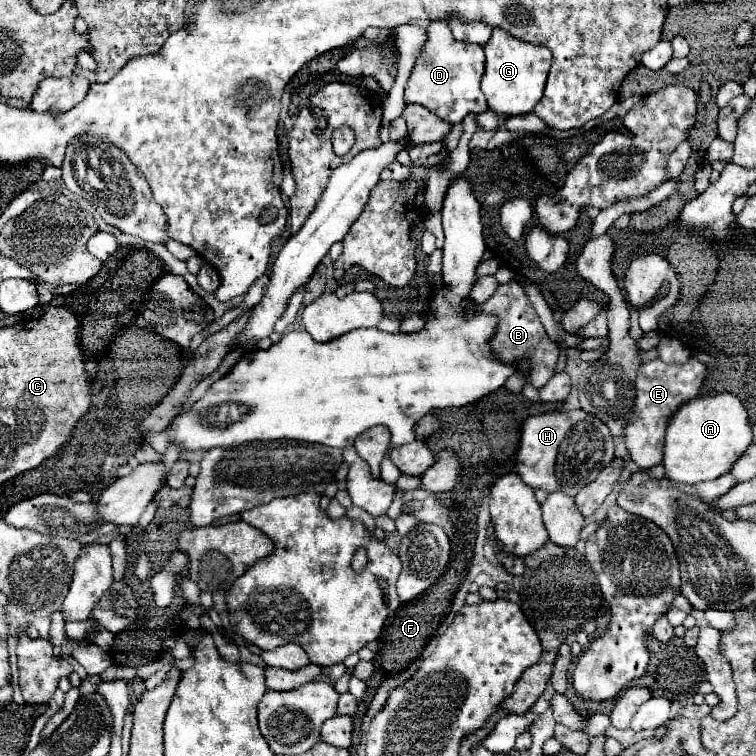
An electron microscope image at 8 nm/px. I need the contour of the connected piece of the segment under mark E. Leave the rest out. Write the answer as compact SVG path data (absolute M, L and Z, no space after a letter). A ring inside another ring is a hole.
M693 358L687 360L681 366L669 366L669 364L663 364L661 360L651 360L651 362L639 366L637 384L635 384L635 392L637 392L635 408L633 408L631 420L629 420L627 428L625 428L625 444L629 448L631 460L639 468L645 470L645 468L661 464L667 418L671 416L671 412L679 404L683 404L685 400L699 394L705 374L707 374L705 364L701 364L701 362L693 360Z

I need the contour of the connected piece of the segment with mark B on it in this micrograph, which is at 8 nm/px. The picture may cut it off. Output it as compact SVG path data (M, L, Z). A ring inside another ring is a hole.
M511 280L507 284L501 284L493 296L483 302L483 304L477 304L471 300L471 304L467 304L467 310L465 314L469 318L477 316L477 314L487 314L487 316L495 316L497 318L497 328L495 328L495 334L491 338L491 352L495 354L495 358L503 364L519 364L523 360L529 362L529 380L535 388L541 388L547 384L547 380L555 374L555 364L557 364L557 344L547 336L535 308L531 306L531 302L527 300L523 288L519 282Z

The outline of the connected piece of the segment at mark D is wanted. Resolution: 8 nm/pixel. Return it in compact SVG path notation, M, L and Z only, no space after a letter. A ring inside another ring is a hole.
M435 20L427 26L429 40L423 52L415 60L413 72L405 86L405 102L417 102L429 108L433 114L459 124L469 112L485 112L487 102L481 92L481 76L485 72L485 52L479 44L457 42L443 20Z

